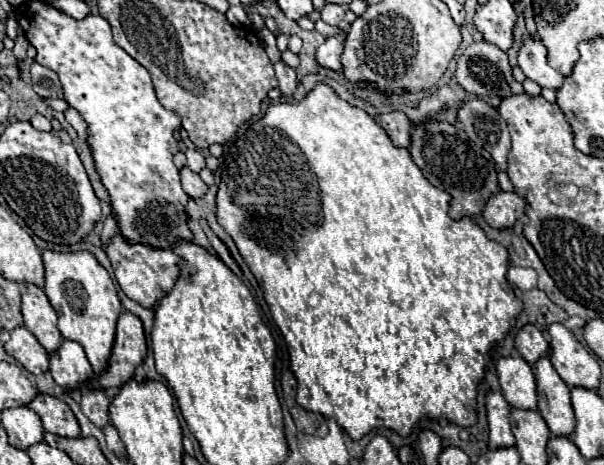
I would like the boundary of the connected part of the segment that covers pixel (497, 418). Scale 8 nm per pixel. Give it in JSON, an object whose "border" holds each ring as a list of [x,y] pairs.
{"border":[[[487,391],[485,397],[487,421],[489,421],[489,447],[497,449],[497,445],[513,445],[515,437],[509,425],[509,409],[511,405],[499,391]]]}

